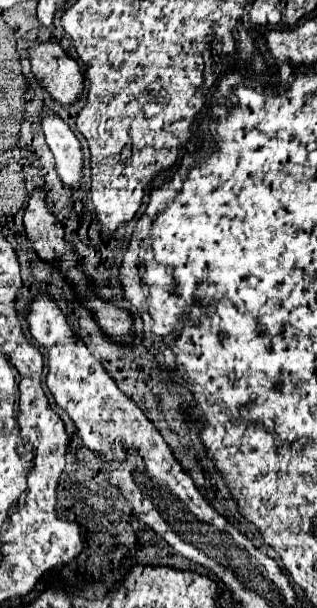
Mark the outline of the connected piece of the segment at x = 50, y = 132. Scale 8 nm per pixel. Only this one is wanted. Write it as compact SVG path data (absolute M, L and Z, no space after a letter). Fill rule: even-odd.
M46 111L42 117L46 143L56 159L56 171L64 185L76 185L82 179L82 149L72 129L54 113Z

